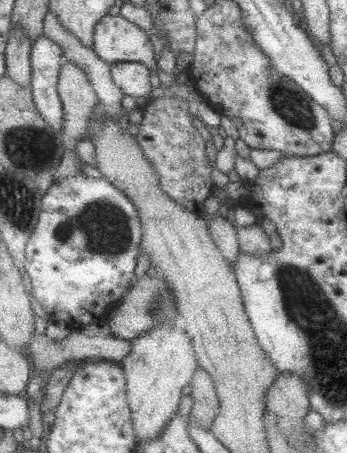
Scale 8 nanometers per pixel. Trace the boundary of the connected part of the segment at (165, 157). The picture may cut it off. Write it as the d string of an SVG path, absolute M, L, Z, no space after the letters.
M166 97L148 101L142 108L143 122L137 133L137 142L159 173L159 185L180 206L190 211L204 209L204 200L216 190L212 180L214 164L206 156L206 141L192 124L190 101Z

